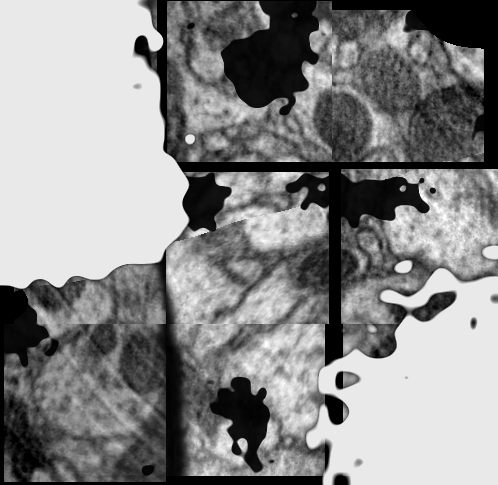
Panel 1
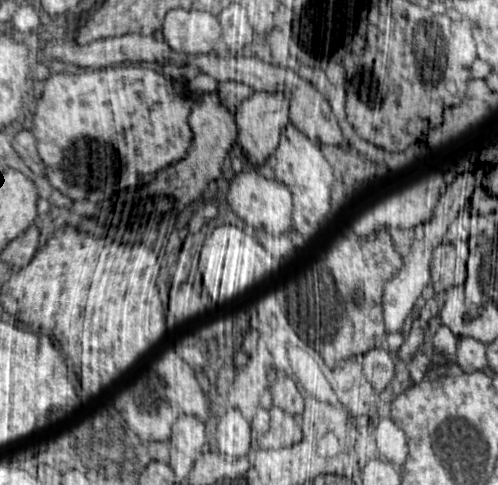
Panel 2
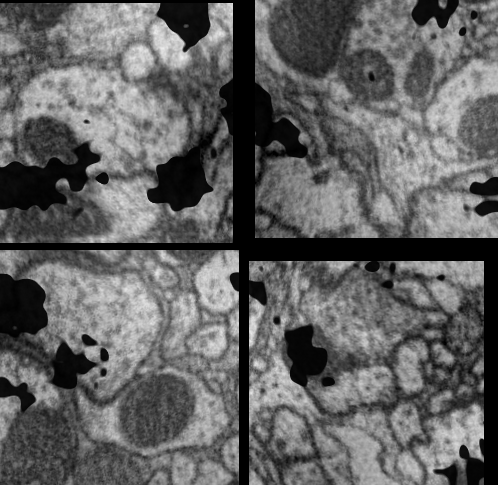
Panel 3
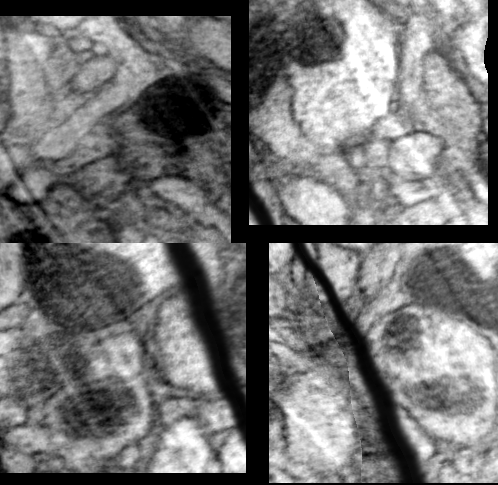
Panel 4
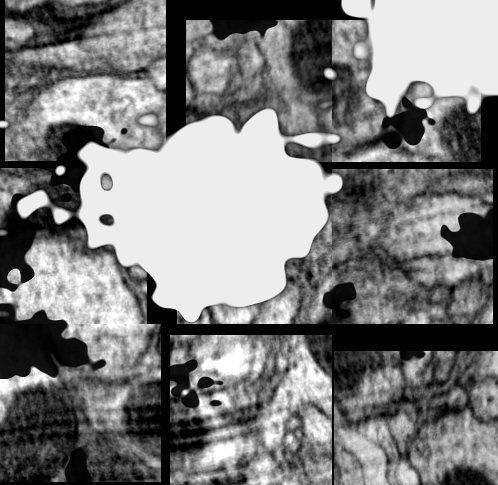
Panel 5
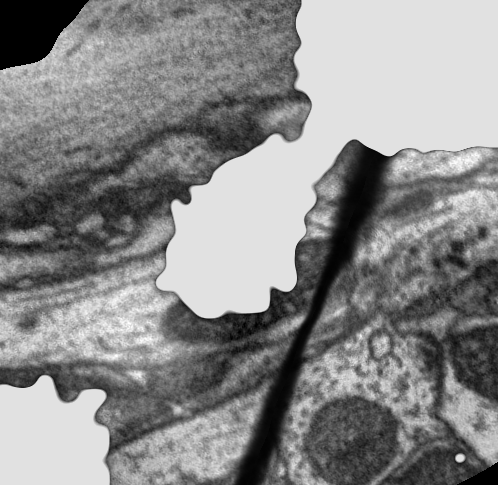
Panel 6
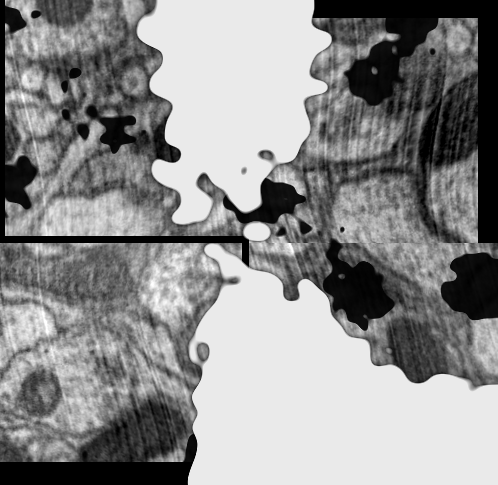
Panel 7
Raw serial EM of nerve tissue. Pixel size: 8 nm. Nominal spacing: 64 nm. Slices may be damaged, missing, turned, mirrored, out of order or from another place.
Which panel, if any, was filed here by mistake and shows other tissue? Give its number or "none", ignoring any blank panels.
6

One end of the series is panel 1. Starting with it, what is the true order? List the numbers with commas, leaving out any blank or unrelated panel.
1, 3, 5, 4, 2, 7

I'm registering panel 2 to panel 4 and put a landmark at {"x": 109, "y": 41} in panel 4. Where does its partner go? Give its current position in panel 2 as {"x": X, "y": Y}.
{"x": 258, "y": 385}

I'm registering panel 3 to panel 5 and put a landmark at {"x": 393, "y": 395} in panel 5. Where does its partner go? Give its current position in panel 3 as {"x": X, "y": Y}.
{"x": 384, "y": 388}

